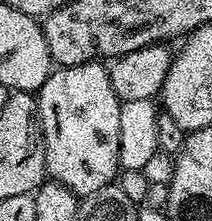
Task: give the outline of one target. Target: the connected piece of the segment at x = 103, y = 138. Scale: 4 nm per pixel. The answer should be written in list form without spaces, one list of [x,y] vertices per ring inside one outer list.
[[[103,63],[57,67],[48,73],[36,96],[40,132],[44,135],[46,173],[83,198],[102,190],[121,171],[118,158],[118,125],[122,101],[114,94],[108,68]]]

